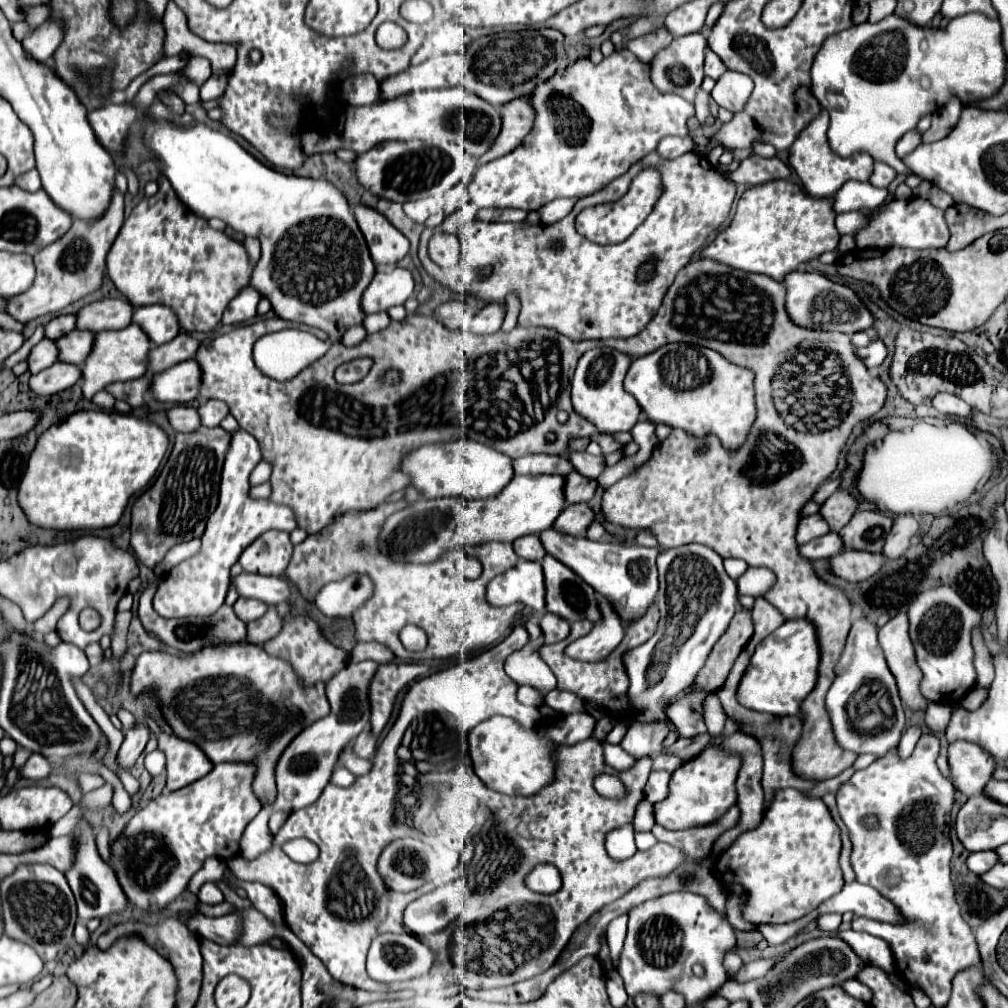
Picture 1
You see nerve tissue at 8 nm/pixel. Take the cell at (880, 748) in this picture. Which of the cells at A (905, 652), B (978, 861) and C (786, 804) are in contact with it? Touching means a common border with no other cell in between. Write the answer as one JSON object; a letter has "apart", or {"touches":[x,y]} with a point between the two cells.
{"A":{"touches":[890,670]},"B":"apart","C":"apart"}

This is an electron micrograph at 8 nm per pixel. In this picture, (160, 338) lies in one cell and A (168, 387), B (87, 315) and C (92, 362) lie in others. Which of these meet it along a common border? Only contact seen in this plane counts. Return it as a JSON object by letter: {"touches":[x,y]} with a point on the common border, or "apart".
{"A":"apart","B":{"touches":[132,315]},"C":{"touches":[144,332]}}

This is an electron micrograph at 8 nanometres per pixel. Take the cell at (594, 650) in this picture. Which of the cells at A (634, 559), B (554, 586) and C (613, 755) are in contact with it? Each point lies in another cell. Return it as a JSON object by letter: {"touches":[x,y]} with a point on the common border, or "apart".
{"A":{"touches":[611,609]},"B":{"touches":[601,612]},"C":"apart"}

